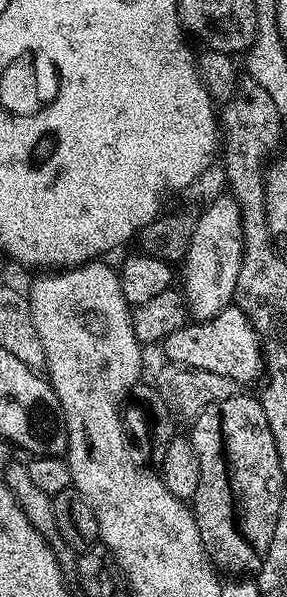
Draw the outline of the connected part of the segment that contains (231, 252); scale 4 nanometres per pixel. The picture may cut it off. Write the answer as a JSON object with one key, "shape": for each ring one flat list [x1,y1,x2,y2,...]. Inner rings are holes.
{"shape":[[231,196,216,198,204,211,199,211,194,236,190,240,190,248,182,263,182,269,184,269,184,286,182,285,184,303,188,305,189,315,195,321,205,322,206,319,218,316,218,312,222,312,228,306,233,305,243,255,244,229,242,228,240,206,236,203,236,199]]}

